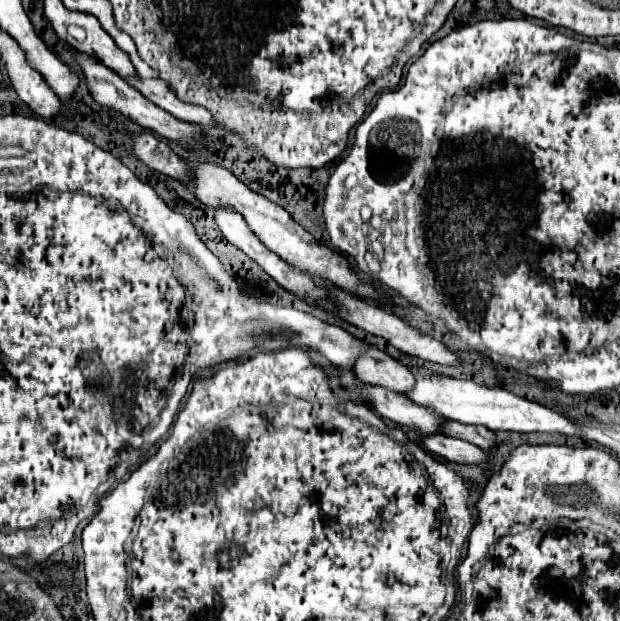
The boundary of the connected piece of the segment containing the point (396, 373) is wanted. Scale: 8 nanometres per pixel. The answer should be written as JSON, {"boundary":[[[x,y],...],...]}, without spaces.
{"boundary":[[[373,345],[365,349],[365,355],[355,359],[353,373],[363,383],[385,385],[387,389],[397,393],[405,393],[413,381],[411,371],[403,363],[399,363],[397,359],[393,359],[385,351],[379,351]]]}

